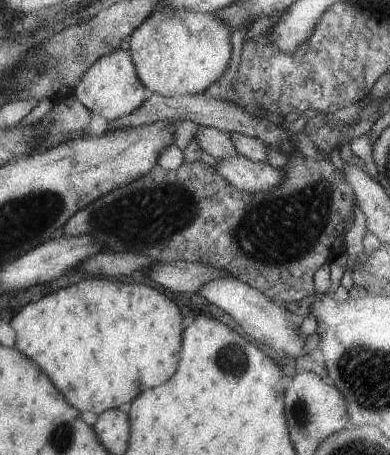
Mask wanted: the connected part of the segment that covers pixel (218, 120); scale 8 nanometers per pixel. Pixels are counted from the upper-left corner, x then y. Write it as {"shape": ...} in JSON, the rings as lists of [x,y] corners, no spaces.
{"shape":[[[151,93],[151,96],[143,102],[142,106],[137,108],[131,114],[118,118],[114,121],[107,121],[101,115],[94,115],[90,122],[90,136],[98,137],[103,133],[123,129],[137,129],[143,125],[153,123],[167,123],[169,121],[181,122],[184,120],[192,120],[198,125],[207,125],[218,128],[226,133],[239,133],[262,140],[266,145],[279,145],[283,137],[287,137],[290,144],[297,143],[298,148],[305,156],[312,159],[320,159],[321,151],[315,146],[313,138],[303,135],[302,132],[290,134],[286,129],[280,128],[280,125],[270,122],[268,119],[259,115],[251,114],[249,111],[242,109],[241,105],[236,105],[231,101],[220,101],[219,99],[207,98],[203,93],[194,95],[179,95],[174,97],[164,97],[157,93]]]}

